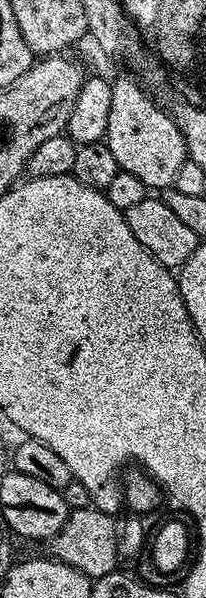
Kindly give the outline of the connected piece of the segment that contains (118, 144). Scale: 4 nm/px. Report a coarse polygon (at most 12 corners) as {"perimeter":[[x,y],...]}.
{"perimeter":[[132,74],[112,80],[103,141],[146,189],[172,188],[183,133]]}

